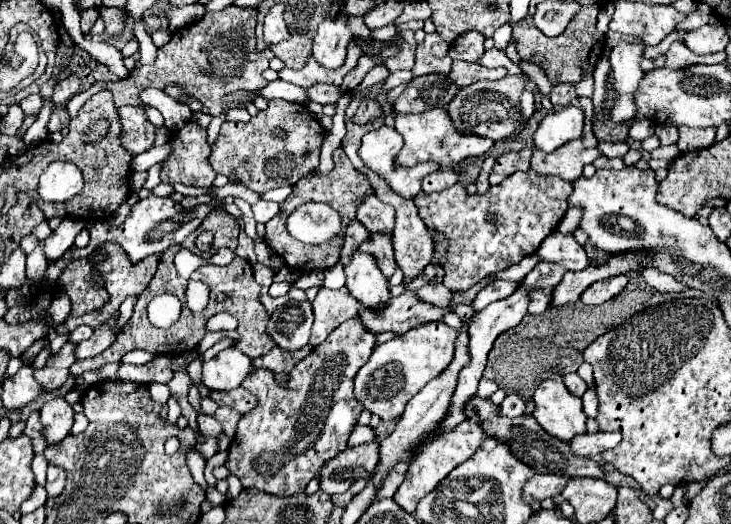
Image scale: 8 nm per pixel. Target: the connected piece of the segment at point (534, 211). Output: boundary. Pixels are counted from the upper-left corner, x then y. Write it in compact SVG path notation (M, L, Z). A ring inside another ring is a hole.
M527 170L507 176L501 184L491 186L485 196L469 196L461 184L455 184L443 192L421 192L413 202L417 204L425 226L443 232L449 238L443 284L451 292L459 292L469 290L487 274L517 264L523 256L535 254L537 246L557 230L571 192L571 182Z

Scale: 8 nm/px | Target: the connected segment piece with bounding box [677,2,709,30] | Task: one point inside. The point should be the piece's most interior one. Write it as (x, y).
(701, 15)

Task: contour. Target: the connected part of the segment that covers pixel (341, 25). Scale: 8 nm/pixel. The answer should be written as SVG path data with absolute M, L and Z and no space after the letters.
M345 14L335 20L327 20L317 28L313 40L313 58L327 70L337 70L343 66L347 56L347 44L353 34L345 26Z

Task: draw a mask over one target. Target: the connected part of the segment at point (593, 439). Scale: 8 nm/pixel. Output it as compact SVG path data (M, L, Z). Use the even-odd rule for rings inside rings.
M595 432L595 434L577 434L577 438L573 438L569 442L573 454L577 456L597 456L605 450L615 448L621 442L621 434L619 432Z

